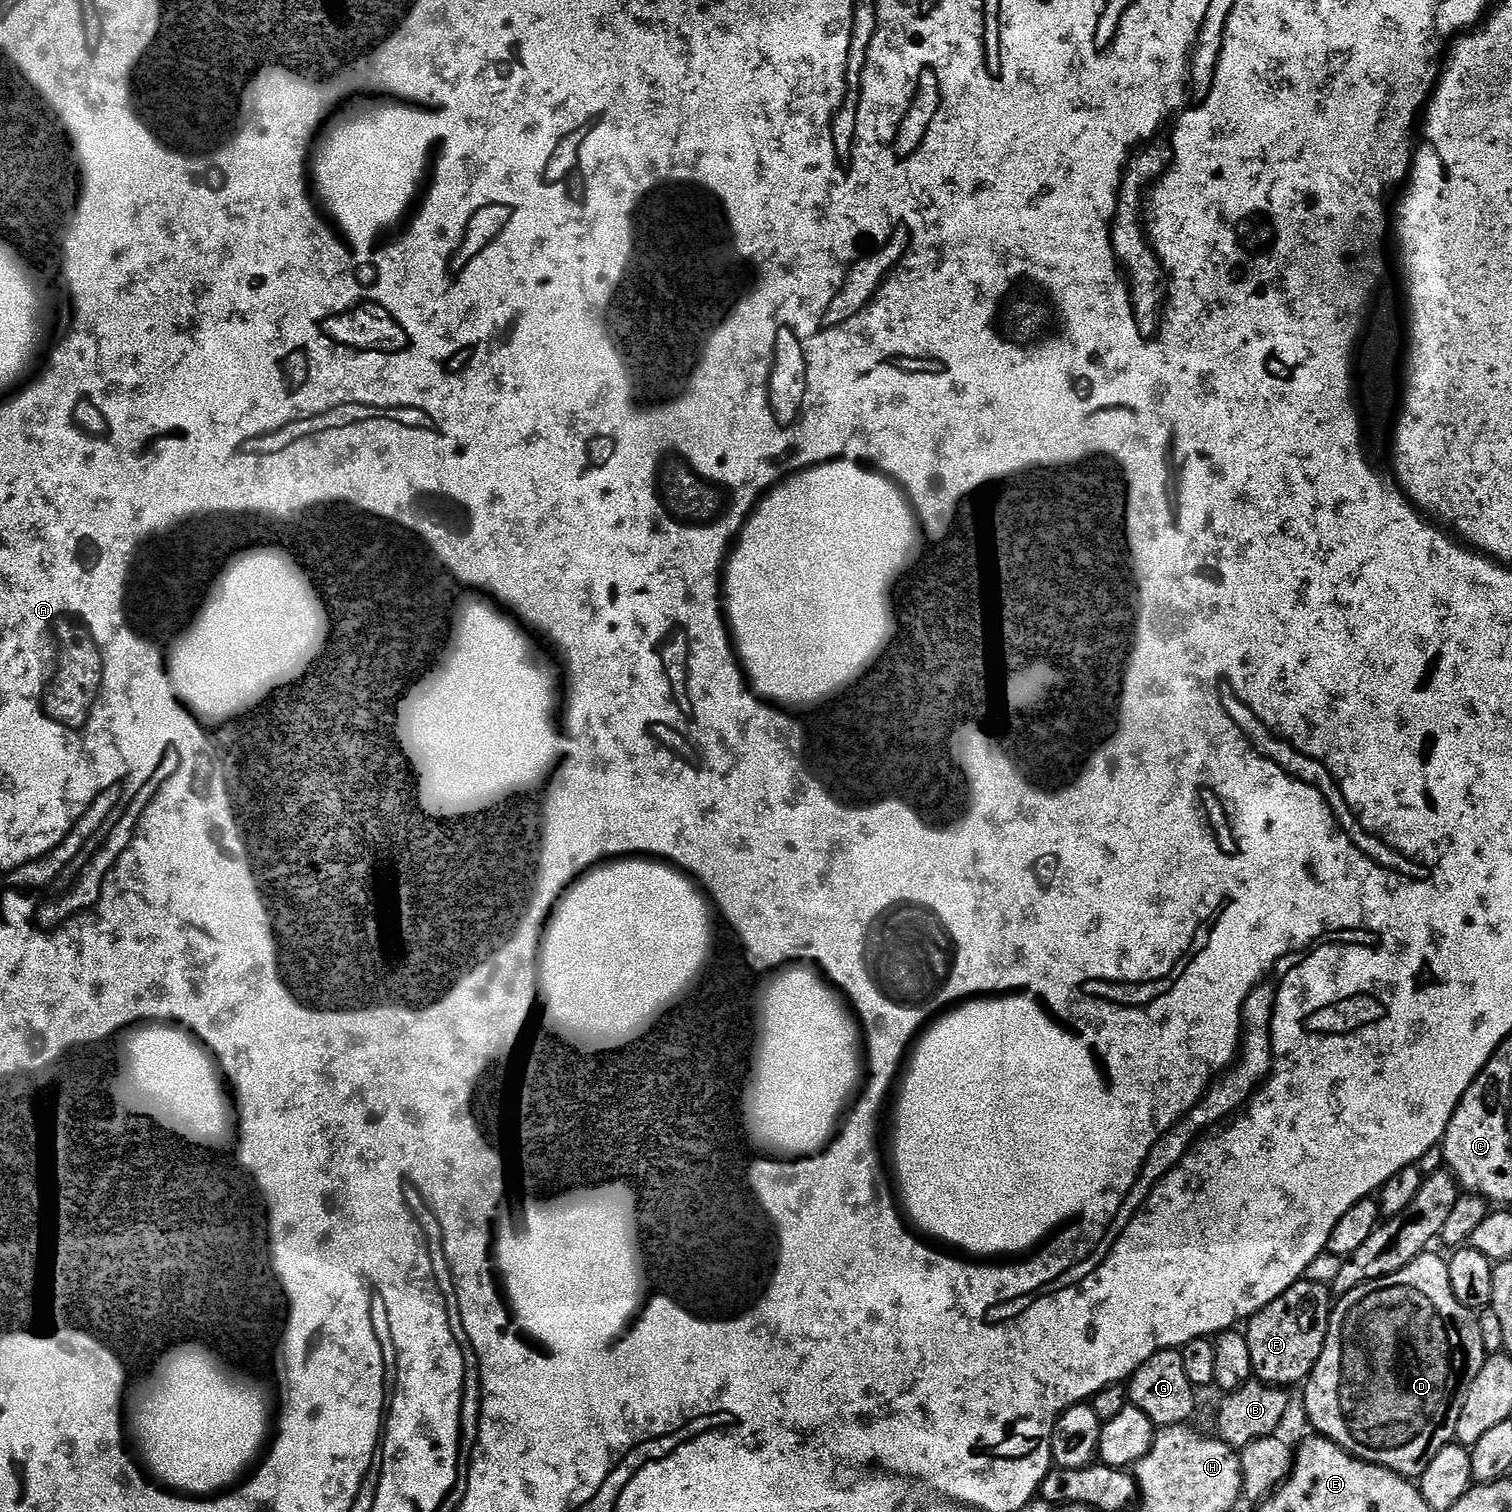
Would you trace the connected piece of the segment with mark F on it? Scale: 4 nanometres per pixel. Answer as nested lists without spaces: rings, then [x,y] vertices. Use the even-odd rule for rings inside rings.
[[[1302,1278],[1283,1296],[1251,1316],[1246,1324],[1246,1335],[1255,1379],[1277,1386],[1300,1386],[1307,1381],[1326,1342],[1330,1311],[1328,1296],[1330,1292],[1325,1285]]]

